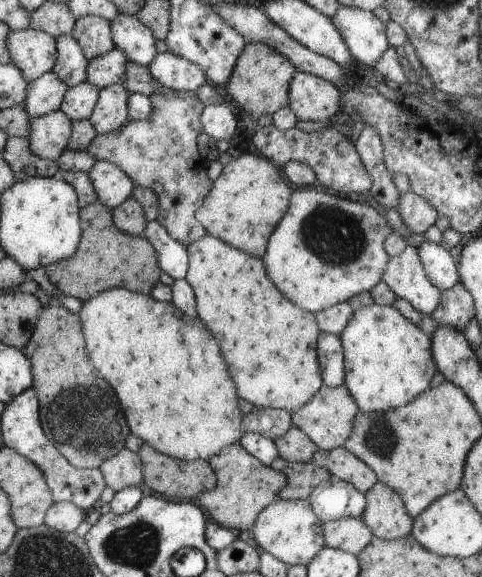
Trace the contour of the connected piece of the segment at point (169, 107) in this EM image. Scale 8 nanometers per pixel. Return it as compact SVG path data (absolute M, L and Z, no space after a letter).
M162 85L155 88L149 99L152 101L153 109L146 118L139 121L128 120L111 133L97 134L85 150L97 161L106 161L121 168L135 186L153 190L159 202L159 215L156 221L168 231L175 241L187 247L191 242L207 235L206 229L195 217L199 206L202 206L213 185L206 174L209 161L200 154L197 147L197 138L203 132L201 114L205 104L196 96L195 92L173 91Z

